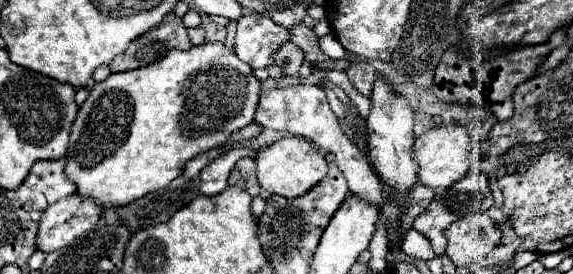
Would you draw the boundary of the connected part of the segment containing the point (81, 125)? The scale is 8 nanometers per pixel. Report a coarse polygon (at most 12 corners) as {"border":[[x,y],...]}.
{"border":[[219,41],[95,83],[65,175],[123,207],[253,123]]}

